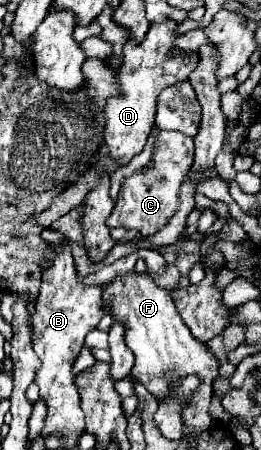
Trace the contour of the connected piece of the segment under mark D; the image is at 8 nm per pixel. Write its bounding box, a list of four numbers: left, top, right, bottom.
[105,21,199,165]

